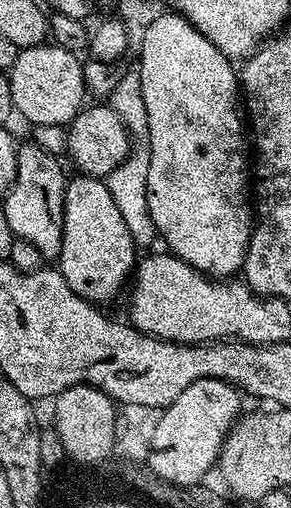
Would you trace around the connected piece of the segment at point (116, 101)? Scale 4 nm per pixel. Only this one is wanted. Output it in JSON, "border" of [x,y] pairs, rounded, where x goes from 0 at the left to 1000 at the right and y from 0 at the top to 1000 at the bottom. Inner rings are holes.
{"border":[[[436,142],[409,156],[402,173],[388,173],[375,187],[375,207],[385,217],[409,222],[412,236],[436,248],[436,262],[457,274],[457,285],[436,311],[361,356],[402,409],[416,409],[416,425],[430,425],[430,441],[464,470],[467,486],[491,488],[519,474],[536,474],[540,463],[505,400],[505,348],[519,305],[519,285],[505,280],[512,228],[498,220],[498,189],[485,189],[485,157],[474,144]]]}

